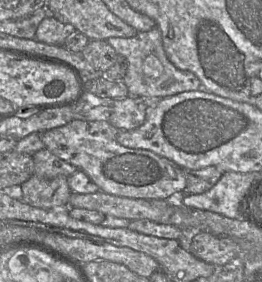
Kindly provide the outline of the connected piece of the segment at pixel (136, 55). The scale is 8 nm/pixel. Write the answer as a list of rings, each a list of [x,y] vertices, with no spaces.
[[[155,26],[147,32],[137,32],[131,38],[111,37],[106,41],[127,61],[128,68],[123,81],[130,96],[162,99],[182,92],[202,89],[200,80],[192,72],[180,70],[169,61],[158,27]]]

